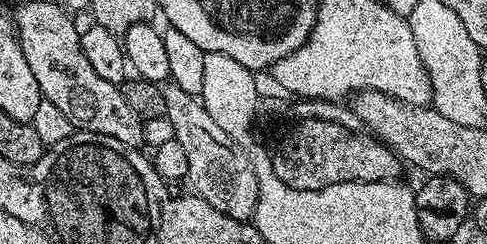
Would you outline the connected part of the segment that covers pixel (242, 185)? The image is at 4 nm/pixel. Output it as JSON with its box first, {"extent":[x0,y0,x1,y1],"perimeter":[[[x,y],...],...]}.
{"extent":[163,83,259,222],"perimeter":[[[170,83],[163,85],[163,94],[166,117],[169,123],[173,123],[175,141],[185,147],[185,155],[189,158],[187,181],[190,188],[201,199],[205,199],[209,207],[217,207],[221,215],[250,222],[255,216],[259,184],[246,153],[228,133],[217,127],[216,121],[210,117],[209,111],[205,111],[199,97],[190,97],[185,91],[181,91],[181,87]]]}

